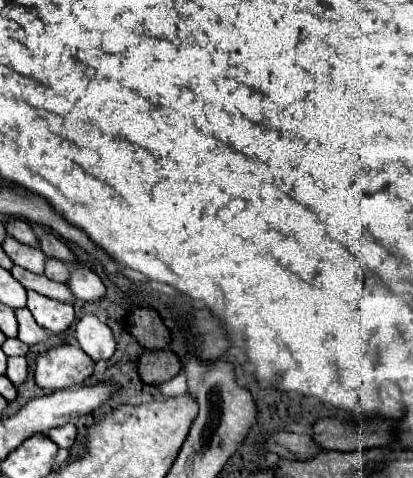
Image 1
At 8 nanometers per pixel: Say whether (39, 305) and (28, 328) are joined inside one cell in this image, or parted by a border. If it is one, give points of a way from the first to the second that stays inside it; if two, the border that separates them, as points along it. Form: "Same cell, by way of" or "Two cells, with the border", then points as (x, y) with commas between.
Two cells, with the border (26, 307), (31, 311), (37, 324), (48, 330), (49, 333)

